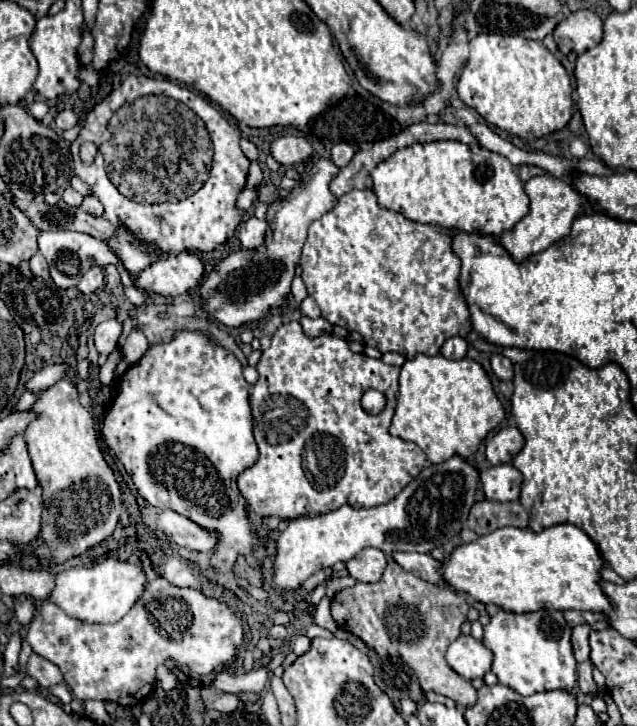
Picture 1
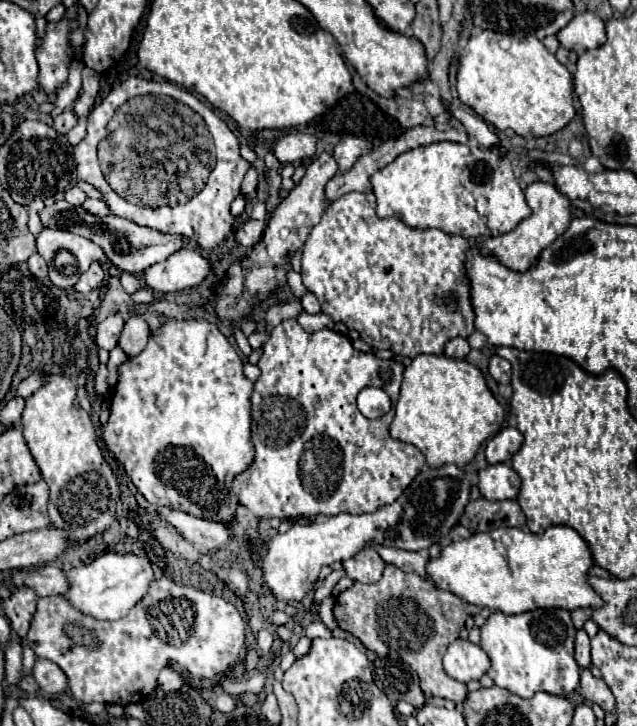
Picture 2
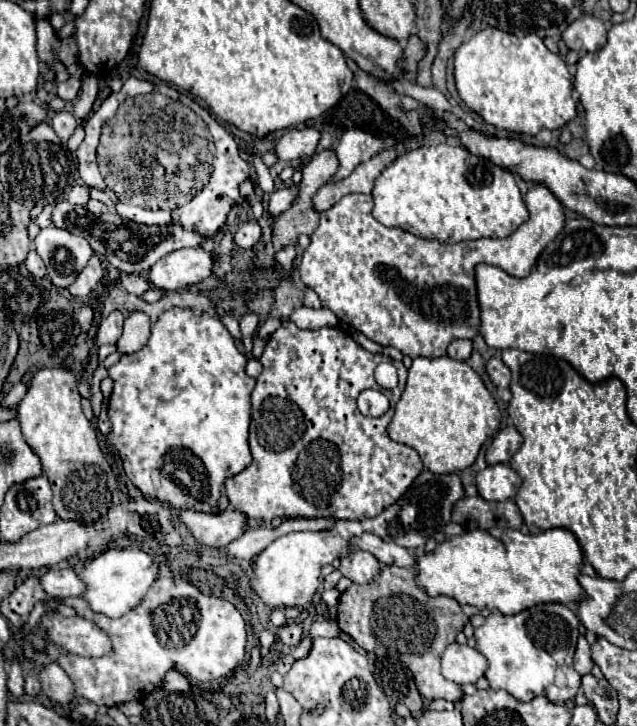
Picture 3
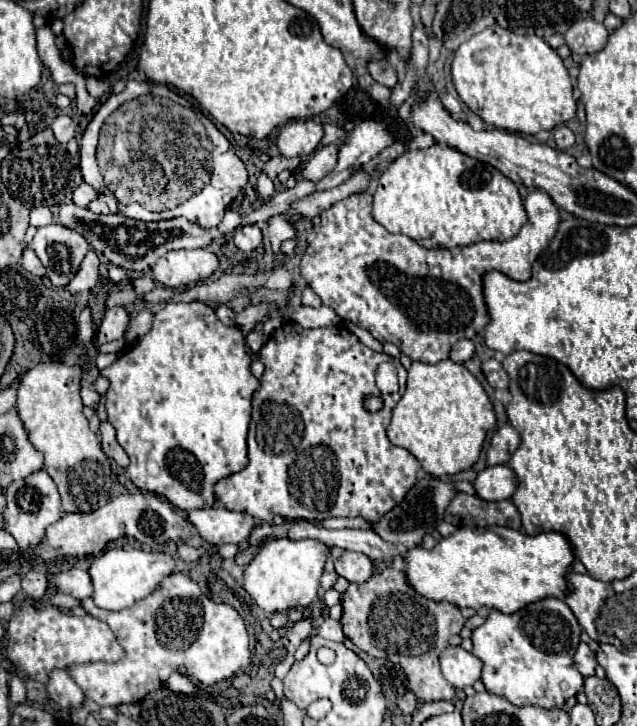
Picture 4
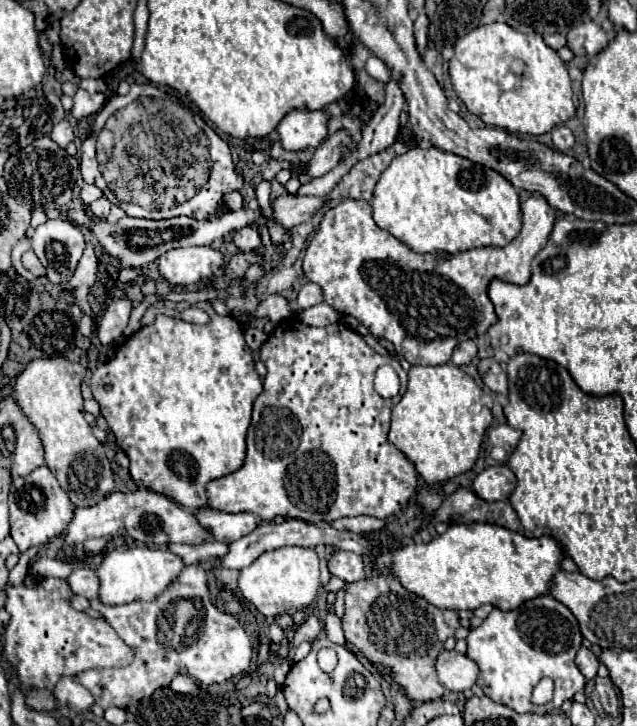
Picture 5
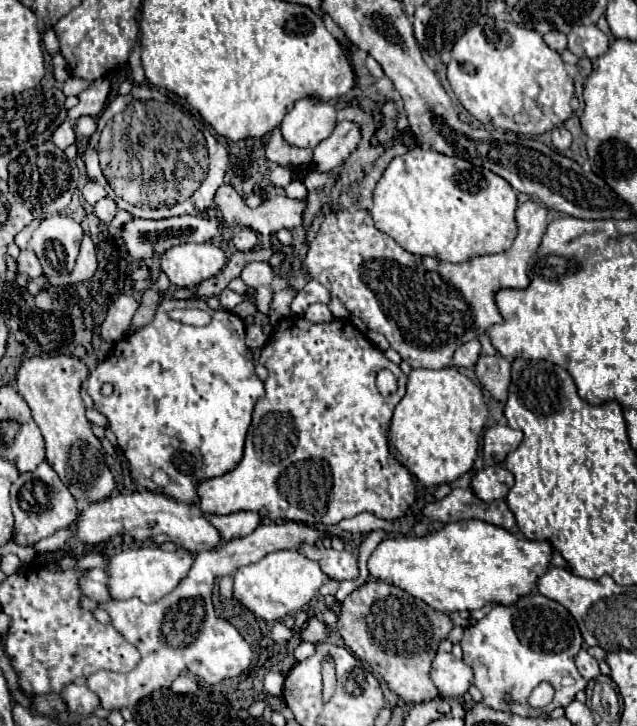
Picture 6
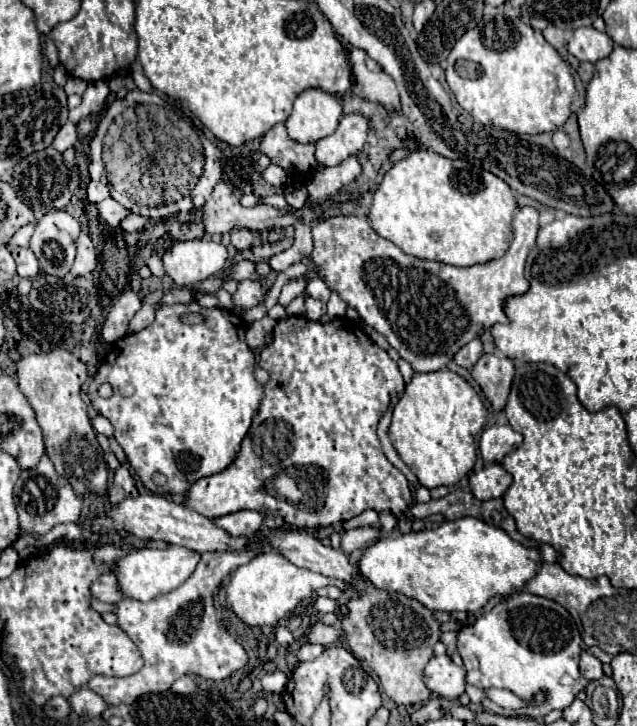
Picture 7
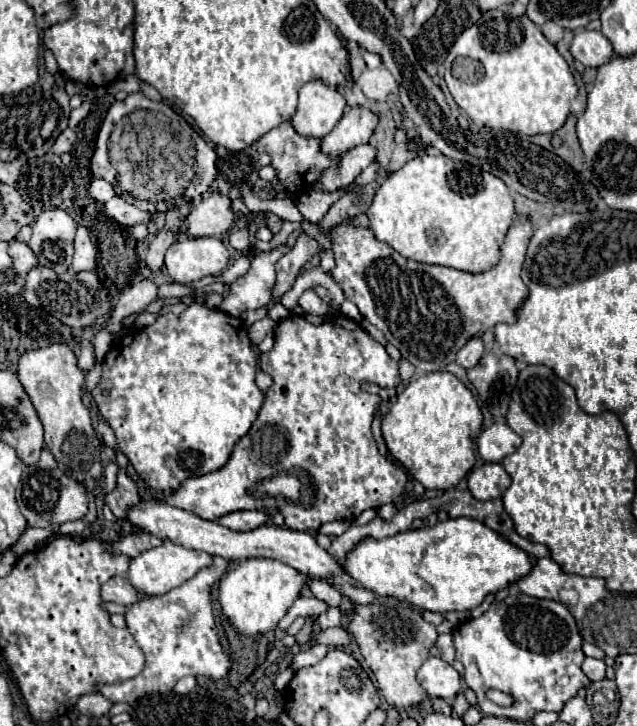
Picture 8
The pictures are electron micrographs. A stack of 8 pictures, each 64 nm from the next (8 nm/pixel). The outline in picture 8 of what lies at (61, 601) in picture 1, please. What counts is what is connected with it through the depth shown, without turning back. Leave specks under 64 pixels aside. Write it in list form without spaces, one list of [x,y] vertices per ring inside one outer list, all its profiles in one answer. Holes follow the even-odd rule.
[[[166,540],[162,546],[150,548],[142,554],[130,558],[128,582],[132,584],[132,588],[136,588],[146,598],[160,596],[160,594],[170,592],[172,588],[178,588],[182,582],[190,580],[200,568],[210,566],[210,564],[212,564],[212,556],[208,556],[206,552],[196,552],[196,550],[184,548],[180,544],[174,544],[174,542]]]

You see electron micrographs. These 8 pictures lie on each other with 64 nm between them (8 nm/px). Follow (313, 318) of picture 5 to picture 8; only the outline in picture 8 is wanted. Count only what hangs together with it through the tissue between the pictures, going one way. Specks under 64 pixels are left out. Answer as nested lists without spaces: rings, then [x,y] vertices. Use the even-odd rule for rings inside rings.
[[[306,290],[300,296],[300,306],[304,308],[306,314],[312,314],[312,316],[326,316],[326,312],[328,312],[328,304],[324,300],[320,300],[314,290]]]

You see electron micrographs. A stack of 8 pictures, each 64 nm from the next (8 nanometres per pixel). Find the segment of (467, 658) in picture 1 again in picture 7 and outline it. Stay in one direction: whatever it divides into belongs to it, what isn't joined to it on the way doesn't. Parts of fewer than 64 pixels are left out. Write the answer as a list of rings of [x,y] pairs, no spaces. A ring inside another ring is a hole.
[[[448,654],[434,656],[424,670],[426,686],[448,700],[456,700],[466,688],[466,668],[456,666]]]

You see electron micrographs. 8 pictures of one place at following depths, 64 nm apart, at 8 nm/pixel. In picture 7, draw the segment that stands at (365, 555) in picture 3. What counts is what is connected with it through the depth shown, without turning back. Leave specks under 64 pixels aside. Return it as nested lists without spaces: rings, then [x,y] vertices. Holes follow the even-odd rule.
[[[306,530],[276,532],[270,536],[270,540],[264,542],[300,568],[310,568],[336,580],[352,580],[356,574],[356,566],[352,564],[350,556],[340,550],[326,548],[318,538],[314,538]]]

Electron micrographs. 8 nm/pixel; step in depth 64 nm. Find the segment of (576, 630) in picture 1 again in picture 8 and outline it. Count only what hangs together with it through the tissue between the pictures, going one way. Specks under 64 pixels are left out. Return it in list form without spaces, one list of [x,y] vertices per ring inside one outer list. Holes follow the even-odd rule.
[[[586,658],[586,660],[582,662],[582,670],[584,670],[584,674],[586,674],[592,682],[604,678],[604,668],[606,668],[604,660],[598,660],[598,658]]]

